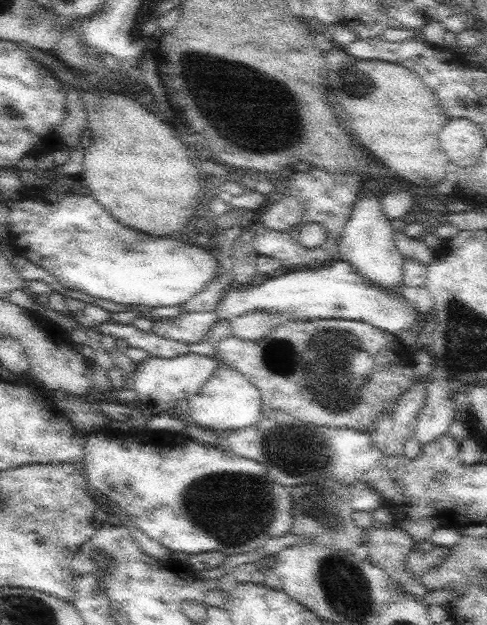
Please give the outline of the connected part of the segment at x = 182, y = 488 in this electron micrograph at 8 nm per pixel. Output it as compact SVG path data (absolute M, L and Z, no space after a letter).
M105 427L101 431L93 431L93 433L83 433L83 439L85 439L85 461L81 463L85 467L85 477L89 481L89 487L93 493L101 493L105 495L109 501L113 501L121 511L125 511L125 515L137 525L137 529L141 529L141 533L145 533L149 539L161 543L163 547L169 549L169 553L185 553L185 555L195 555L195 553L207 553L207 551L221 551L225 557L231 557L231 555L241 555L241 553L249 553L249 551L255 551L257 547L265 545L269 539L275 539L275 537L283 537L291 531L291 513L293 513L293 507L291 507L291 497L289 497L289 491L277 483L269 471L265 469L265 465L257 463L257 461L251 461L251 459L245 459L245 457L239 457L231 451L221 451L217 449L217 445L207 445L207 443L199 443L183 433L169 433L167 431L119 431L119 429L113 429L113 427Z

